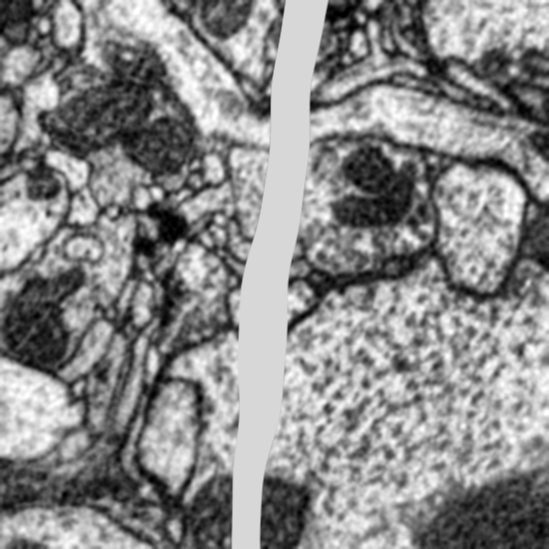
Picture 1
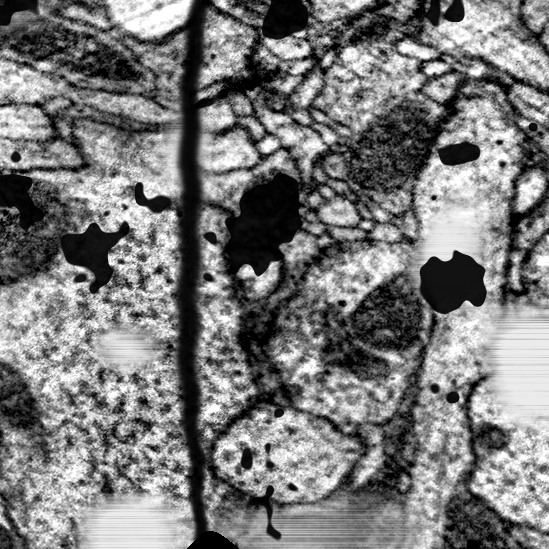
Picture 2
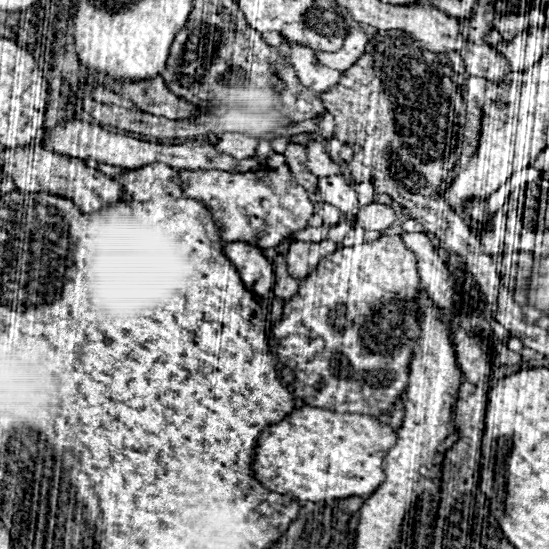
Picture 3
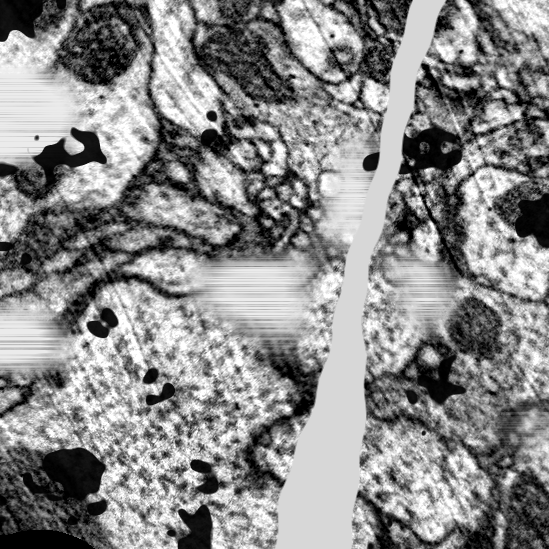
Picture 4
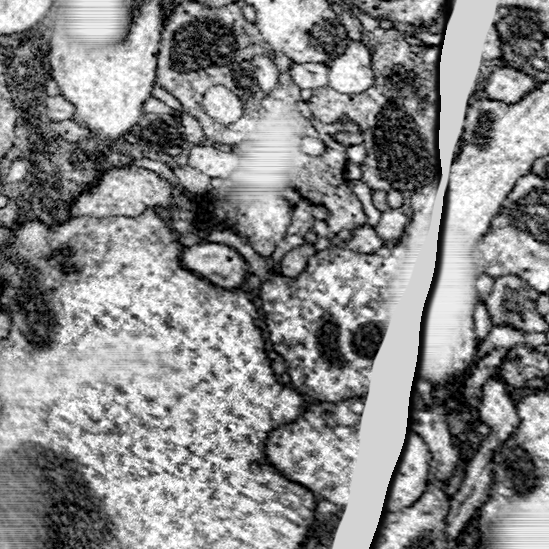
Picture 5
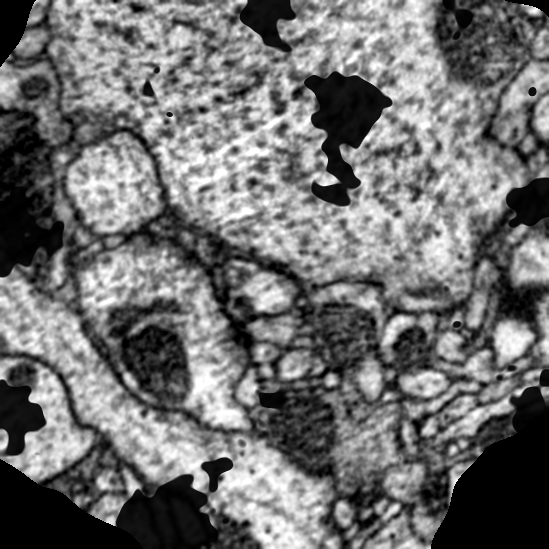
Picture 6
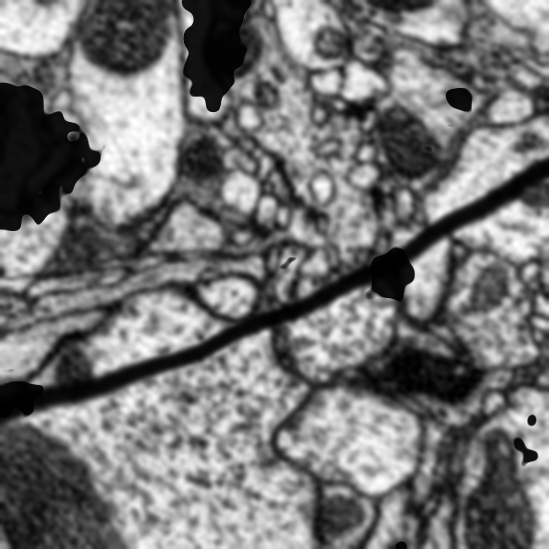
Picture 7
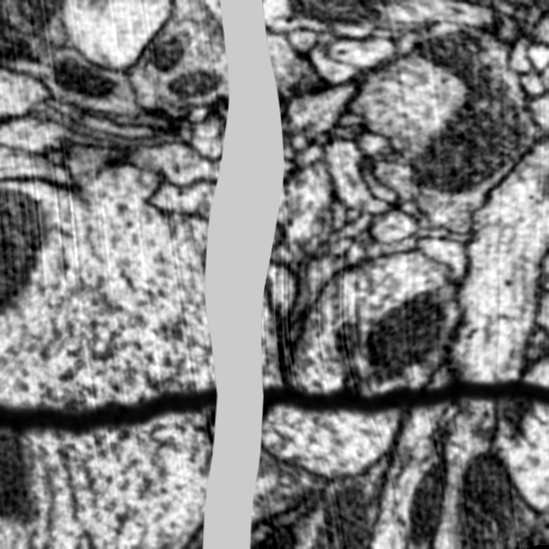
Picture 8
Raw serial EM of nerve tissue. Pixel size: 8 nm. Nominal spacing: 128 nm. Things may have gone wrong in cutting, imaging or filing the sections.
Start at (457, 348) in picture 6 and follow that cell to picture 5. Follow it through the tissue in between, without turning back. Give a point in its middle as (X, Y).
(216, 164)

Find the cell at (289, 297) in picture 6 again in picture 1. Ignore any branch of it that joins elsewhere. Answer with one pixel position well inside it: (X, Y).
(297, 297)

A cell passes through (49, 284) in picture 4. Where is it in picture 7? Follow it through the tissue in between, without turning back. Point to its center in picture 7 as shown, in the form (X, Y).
(18, 354)

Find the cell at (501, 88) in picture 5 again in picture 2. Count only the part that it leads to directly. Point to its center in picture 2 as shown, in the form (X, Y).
(539, 5)

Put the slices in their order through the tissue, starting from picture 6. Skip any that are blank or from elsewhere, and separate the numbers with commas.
6, 2, 8, 3, 1, 5, 7, 4

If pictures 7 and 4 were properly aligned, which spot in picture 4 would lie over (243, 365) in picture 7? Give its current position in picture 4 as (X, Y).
(210, 369)

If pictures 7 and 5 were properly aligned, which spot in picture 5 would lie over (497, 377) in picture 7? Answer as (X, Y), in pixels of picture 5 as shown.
(512, 397)

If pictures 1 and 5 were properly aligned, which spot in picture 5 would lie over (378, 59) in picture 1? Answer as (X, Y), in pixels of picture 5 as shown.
(504, 345)

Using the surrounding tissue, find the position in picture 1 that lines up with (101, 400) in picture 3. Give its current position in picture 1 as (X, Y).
(392, 466)

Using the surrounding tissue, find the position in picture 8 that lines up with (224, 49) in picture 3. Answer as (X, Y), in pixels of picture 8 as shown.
(200, 56)

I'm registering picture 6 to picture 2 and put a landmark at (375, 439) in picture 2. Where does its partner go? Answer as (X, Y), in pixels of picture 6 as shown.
(76, 272)

